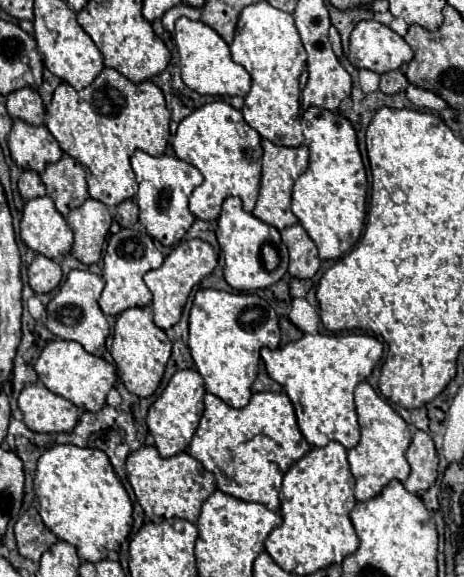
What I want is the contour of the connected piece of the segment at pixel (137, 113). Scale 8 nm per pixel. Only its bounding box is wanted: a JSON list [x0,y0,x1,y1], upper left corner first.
[46,67,170,207]

